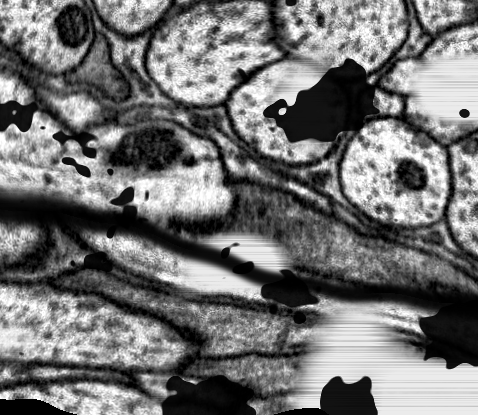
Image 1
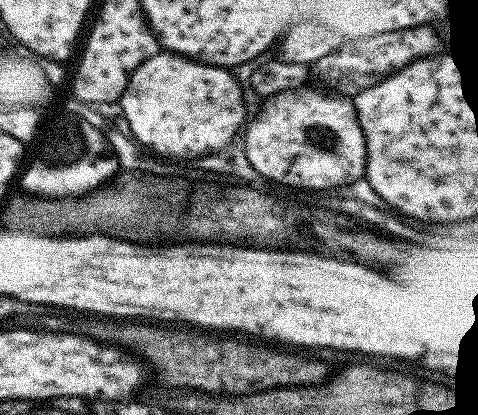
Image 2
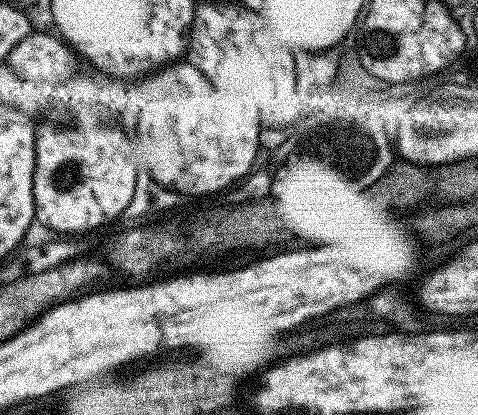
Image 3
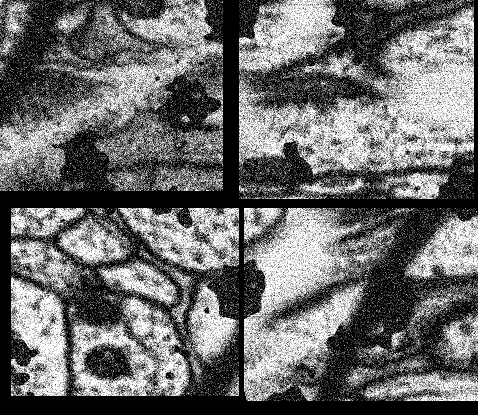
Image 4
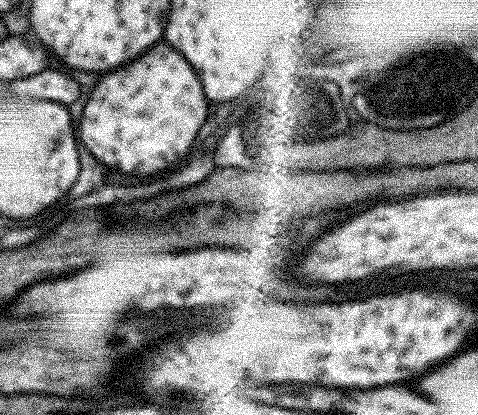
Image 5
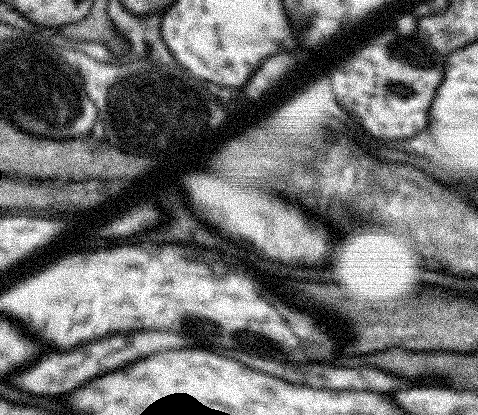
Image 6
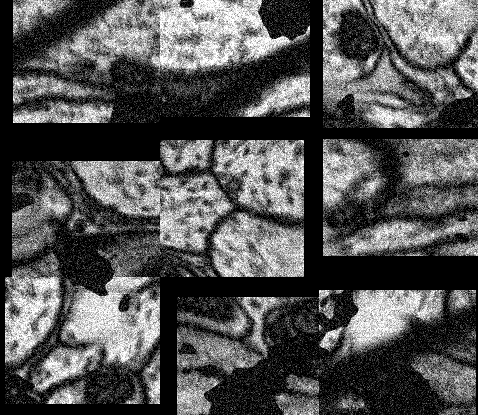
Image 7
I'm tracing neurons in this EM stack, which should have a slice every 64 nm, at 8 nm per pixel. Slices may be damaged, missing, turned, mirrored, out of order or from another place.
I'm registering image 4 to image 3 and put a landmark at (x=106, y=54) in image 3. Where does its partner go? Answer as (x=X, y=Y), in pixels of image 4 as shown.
(x=177, y=247)

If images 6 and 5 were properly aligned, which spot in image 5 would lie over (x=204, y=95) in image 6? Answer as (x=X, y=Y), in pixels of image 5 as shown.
(x=239, y=114)

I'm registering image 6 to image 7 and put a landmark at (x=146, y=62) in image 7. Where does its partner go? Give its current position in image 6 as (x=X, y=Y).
(x=275, y=337)

